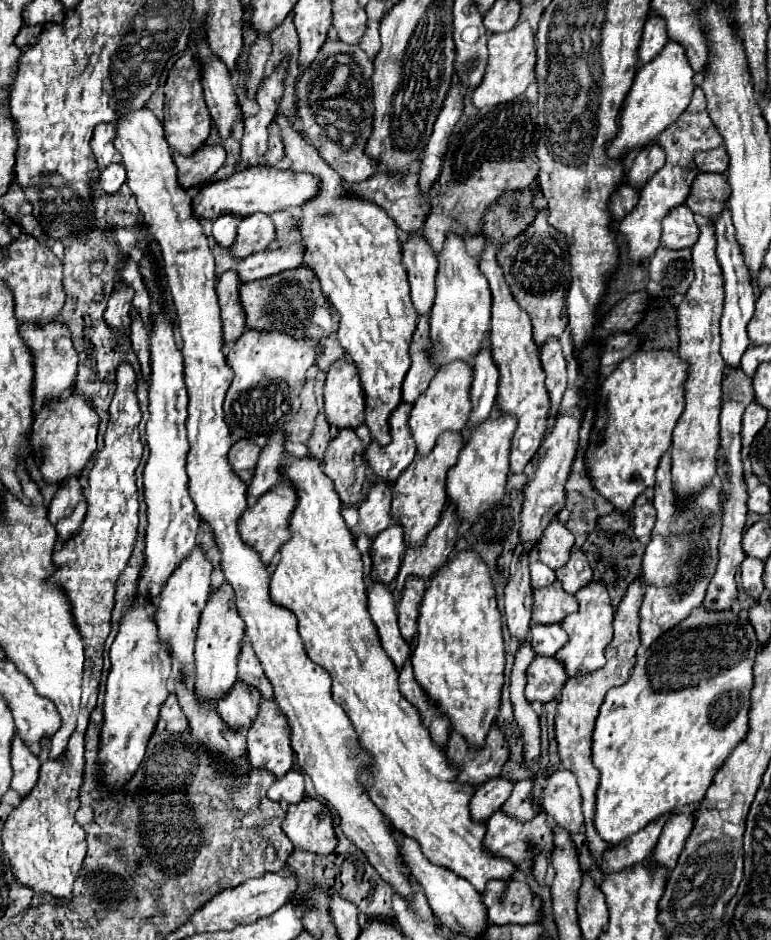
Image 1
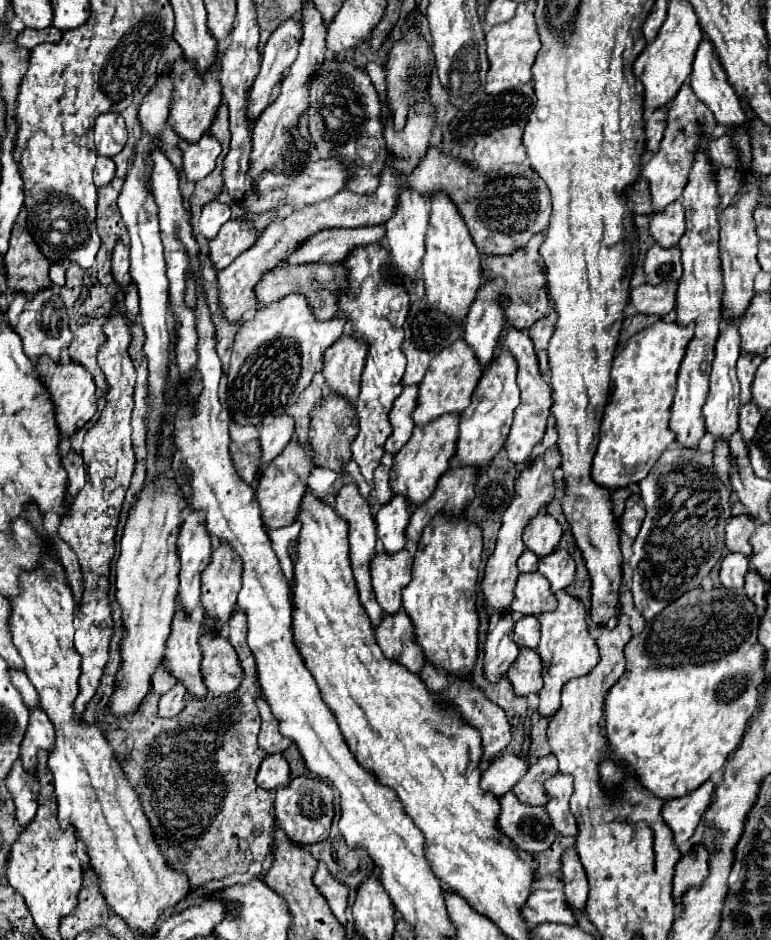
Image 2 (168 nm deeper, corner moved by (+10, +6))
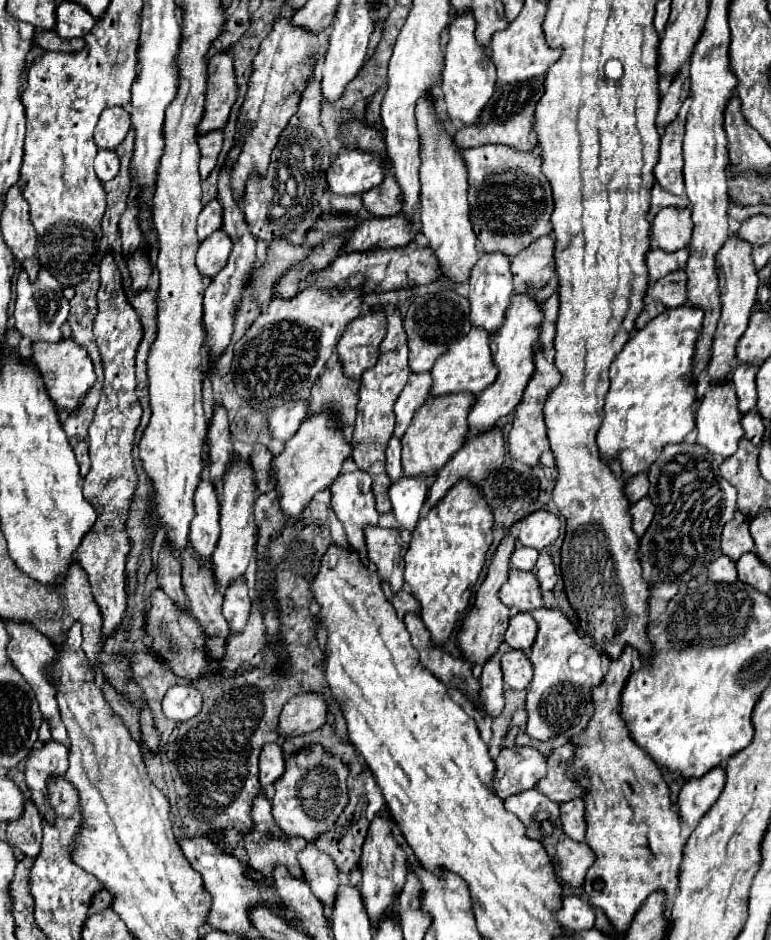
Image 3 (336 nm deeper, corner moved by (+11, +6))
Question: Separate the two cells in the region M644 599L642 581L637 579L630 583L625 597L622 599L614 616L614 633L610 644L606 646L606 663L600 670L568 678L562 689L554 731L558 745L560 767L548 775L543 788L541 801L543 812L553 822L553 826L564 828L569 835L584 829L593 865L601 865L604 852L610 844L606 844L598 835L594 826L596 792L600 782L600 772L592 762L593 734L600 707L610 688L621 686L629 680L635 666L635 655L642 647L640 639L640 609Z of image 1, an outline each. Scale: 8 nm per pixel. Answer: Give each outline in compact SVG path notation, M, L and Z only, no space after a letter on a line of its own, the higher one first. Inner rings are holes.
M637 579L630 583L625 597L622 599L614 616L614 633L610 644L606 646L606 663L600 670L568 678L562 689L557 716L555 716L554 731L558 745L560 767L575 774L582 795L582 811L584 817L584 832L587 837L589 851L592 854L593 865L601 865L604 852L608 851L610 844L606 844L598 835L594 826L596 792L600 782L600 772L592 762L593 734L600 707L610 688L621 686L629 680L635 666L635 655L642 647L640 639L640 609L644 599L642 581Z
M559 767L551 776L548 775L540 799L543 812L551 819L553 826L564 828L569 835L583 829L582 795L573 772Z

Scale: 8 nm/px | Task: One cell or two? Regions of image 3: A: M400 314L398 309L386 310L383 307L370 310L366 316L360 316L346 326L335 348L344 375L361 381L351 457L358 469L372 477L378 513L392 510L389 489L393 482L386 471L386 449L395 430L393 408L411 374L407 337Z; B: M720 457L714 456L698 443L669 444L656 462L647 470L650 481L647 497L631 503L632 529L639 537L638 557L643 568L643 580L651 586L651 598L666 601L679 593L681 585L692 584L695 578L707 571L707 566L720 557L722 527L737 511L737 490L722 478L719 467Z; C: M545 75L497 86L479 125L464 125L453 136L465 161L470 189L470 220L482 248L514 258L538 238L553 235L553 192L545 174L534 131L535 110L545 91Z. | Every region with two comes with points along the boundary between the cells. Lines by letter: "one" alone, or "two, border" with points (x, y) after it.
A: two, border (388, 310), (386, 313), (386, 332), (379, 343), (377, 360), (361, 375), (361, 380)
B: two, border (646, 497), (654, 505), (654, 514), (649, 525), (639, 537)
C: two, border (462, 150), (492, 143), (509, 145), (521, 151), (535, 151)

